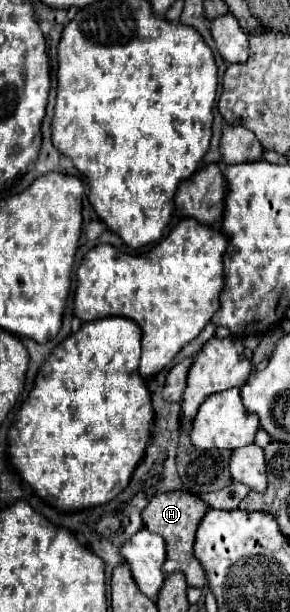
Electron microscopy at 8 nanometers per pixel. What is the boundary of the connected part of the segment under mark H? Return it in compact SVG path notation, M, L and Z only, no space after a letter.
M169 491L169 493L155 495L149 501L149 505L143 509L145 527L151 533L159 533L167 543L167 561L163 565L163 571L165 573L173 573L173 571L185 573L189 587L203 587L205 585L205 571L193 555L195 531L197 531L201 519L205 517L205 511L209 511L209 505L203 499L199 499L187 491Z

